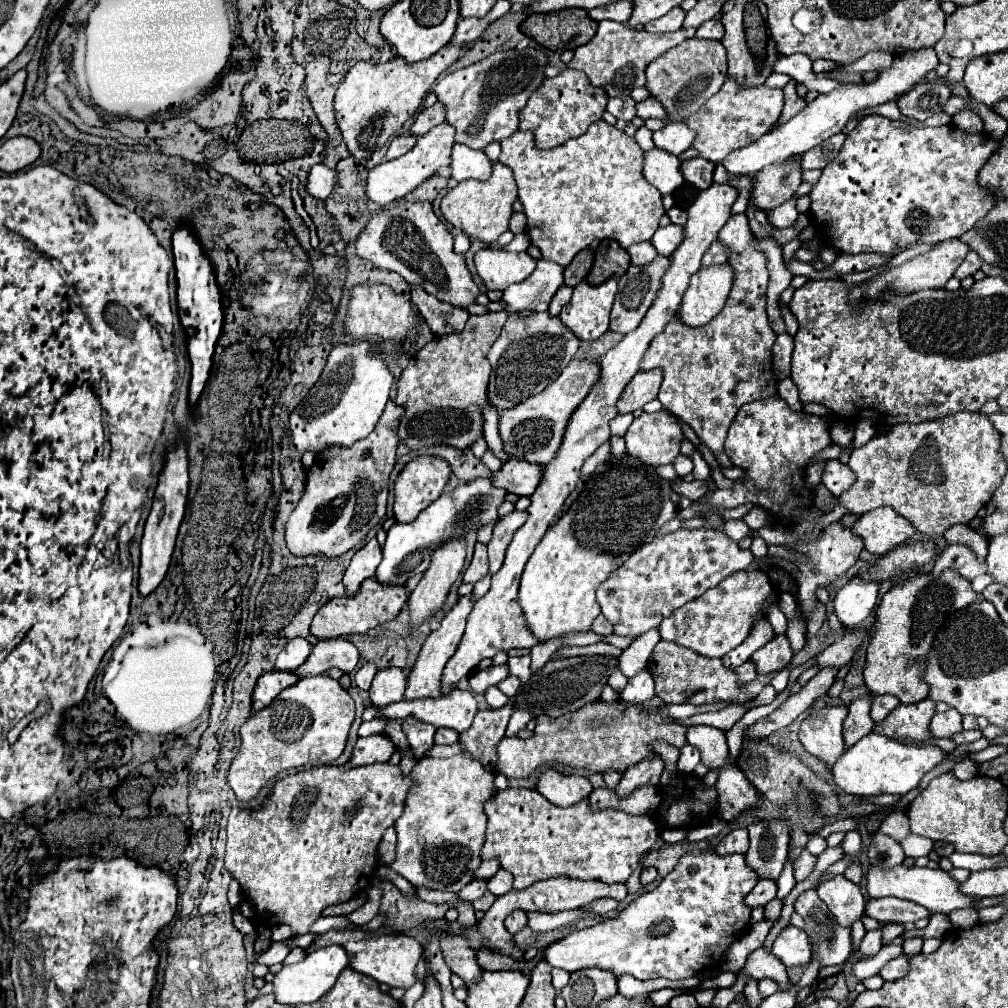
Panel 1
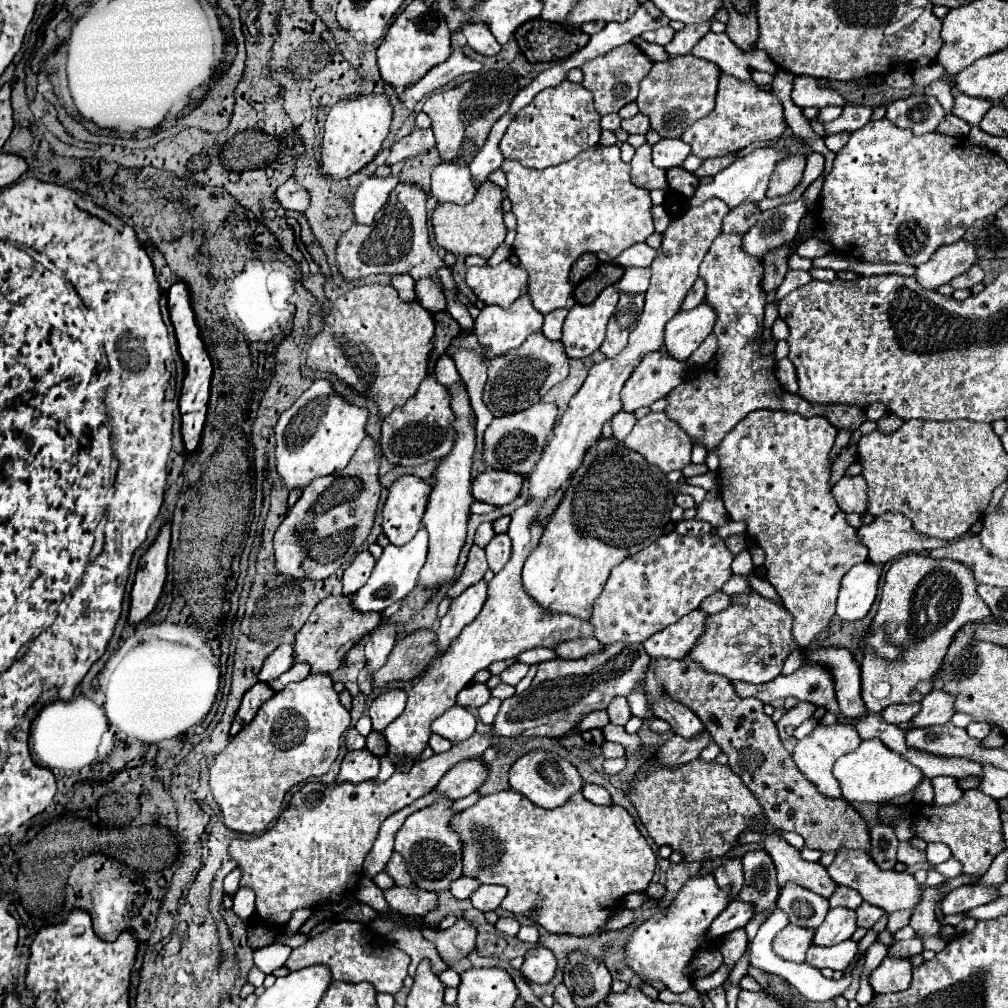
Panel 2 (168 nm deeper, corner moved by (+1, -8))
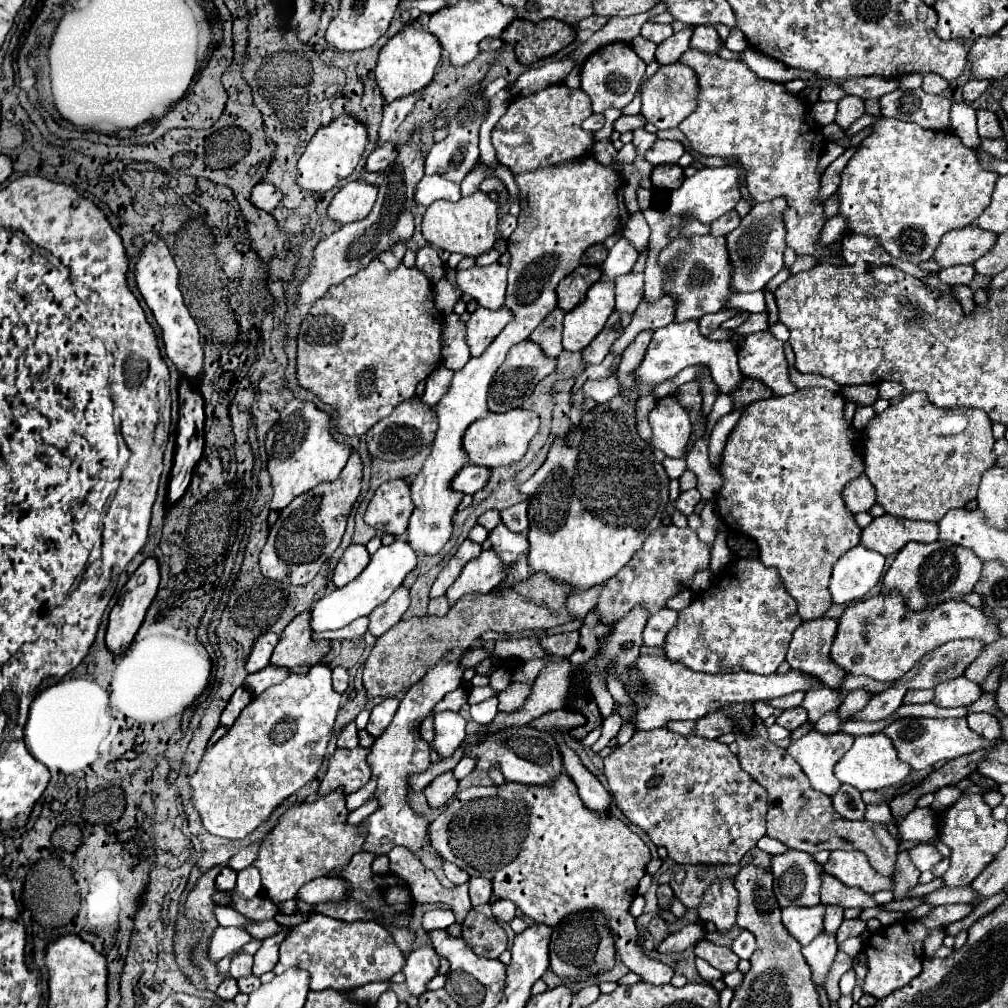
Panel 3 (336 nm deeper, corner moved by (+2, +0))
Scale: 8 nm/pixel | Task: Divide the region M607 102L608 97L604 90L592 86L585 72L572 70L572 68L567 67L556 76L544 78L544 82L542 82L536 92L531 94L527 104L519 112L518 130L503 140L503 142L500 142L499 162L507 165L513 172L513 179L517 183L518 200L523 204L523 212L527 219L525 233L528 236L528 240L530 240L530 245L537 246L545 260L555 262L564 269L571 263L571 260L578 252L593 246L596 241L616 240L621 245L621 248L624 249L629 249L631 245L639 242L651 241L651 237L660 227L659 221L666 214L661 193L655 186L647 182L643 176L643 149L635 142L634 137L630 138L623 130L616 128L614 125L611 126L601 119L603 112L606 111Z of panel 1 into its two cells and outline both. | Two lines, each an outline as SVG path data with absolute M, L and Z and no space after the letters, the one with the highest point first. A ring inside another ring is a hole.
M565 68L556 76L545 77L536 92L519 112L519 131L531 132L535 147L545 150L561 146L569 139L578 138L598 122L606 111L608 97L602 88L591 85L591 81L580 70Z
M599 119L585 134L545 150L535 147L531 132L518 129L500 142L499 162L513 172L518 200L523 204L527 219L525 233L530 245L537 246L545 260L565 269L578 252L593 246L596 241L616 240L624 249L639 242L651 241L666 211L661 193L643 176L643 156L644 151L634 137L630 138L623 130Z

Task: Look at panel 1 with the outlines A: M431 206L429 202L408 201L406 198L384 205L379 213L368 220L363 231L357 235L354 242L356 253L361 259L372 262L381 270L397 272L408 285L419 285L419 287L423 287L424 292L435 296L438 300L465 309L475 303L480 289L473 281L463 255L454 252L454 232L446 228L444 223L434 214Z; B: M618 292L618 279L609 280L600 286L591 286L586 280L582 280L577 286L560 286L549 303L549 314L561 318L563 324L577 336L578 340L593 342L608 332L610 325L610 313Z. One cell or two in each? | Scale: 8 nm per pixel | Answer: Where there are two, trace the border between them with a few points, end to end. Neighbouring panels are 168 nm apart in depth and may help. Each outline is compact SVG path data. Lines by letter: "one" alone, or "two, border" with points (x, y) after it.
A: one
B: two, border (572, 288), (571, 297), (562, 306), (558, 317)

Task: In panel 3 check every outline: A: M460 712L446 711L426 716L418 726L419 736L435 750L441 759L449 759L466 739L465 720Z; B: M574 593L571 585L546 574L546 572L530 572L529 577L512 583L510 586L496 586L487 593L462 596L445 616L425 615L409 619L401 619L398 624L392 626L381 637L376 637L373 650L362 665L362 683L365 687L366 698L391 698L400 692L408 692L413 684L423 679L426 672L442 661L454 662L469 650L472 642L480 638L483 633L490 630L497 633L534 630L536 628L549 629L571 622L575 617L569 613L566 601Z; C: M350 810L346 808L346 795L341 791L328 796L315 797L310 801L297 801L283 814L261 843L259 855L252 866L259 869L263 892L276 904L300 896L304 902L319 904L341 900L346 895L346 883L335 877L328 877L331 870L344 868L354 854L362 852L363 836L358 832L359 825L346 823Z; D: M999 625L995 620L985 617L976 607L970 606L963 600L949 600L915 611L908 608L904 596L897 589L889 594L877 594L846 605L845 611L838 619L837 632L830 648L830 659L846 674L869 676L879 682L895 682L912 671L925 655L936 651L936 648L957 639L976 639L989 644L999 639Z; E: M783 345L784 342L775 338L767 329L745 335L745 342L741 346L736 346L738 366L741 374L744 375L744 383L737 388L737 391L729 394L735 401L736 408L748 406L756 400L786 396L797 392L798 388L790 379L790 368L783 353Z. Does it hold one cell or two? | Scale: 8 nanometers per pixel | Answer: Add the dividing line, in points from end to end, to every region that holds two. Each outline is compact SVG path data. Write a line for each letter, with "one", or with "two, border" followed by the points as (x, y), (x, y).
A: two, border (434, 715), (433, 736), (429, 741)
B: one
C: two, border (326, 876), (314, 877), (297, 891), (298, 894)
D: one
E: two, border (744, 377), (758, 379), (772, 392), (773, 396)

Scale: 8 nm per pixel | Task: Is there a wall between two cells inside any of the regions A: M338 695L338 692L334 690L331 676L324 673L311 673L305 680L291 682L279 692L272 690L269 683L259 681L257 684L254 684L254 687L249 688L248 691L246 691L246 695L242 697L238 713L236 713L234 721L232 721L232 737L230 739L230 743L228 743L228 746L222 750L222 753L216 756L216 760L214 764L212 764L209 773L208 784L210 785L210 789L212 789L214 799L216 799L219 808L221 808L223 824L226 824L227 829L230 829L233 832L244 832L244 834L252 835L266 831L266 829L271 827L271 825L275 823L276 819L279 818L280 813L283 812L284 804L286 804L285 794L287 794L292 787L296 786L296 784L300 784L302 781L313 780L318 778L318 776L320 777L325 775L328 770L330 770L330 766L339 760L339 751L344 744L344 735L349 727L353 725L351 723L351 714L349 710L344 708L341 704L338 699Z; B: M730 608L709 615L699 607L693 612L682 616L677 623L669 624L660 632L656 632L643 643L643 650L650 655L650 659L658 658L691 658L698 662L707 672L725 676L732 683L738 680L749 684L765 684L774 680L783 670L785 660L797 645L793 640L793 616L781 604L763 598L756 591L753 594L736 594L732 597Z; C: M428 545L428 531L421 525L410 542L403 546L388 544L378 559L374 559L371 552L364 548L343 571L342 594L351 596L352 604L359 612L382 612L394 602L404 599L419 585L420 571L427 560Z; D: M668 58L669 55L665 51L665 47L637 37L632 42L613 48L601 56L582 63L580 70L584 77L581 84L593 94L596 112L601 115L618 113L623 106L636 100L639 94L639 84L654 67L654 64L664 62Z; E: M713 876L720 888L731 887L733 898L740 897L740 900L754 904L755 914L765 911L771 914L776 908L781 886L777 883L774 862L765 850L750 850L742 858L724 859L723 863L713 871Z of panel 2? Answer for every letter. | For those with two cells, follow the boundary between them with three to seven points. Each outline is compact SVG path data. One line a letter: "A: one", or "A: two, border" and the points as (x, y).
A: two, border (275, 693), (255, 715), (232, 736)
B: two, border (709, 615), (706, 620), (705, 630), (687, 654), (688, 656)
C: two, border (376, 559), (369, 578), (350, 595)
D: two, border (632, 43), (635, 43), (654, 63)
E: two, border (742, 858), (743, 883), (737, 896)

